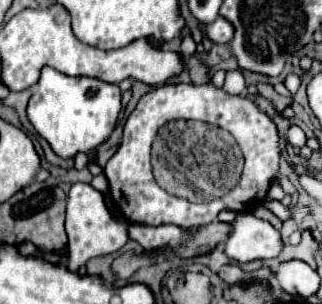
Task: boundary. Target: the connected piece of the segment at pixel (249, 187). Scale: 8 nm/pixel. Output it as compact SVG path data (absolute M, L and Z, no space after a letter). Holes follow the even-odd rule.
M211 82L195 86L195 84L165 84L151 92L147 92L137 108L129 114L125 128L123 128L123 142L117 148L115 156L105 166L105 176L109 180L111 198L117 202L123 216L133 224L175 224L181 228L197 228L203 224L211 224L217 220L219 212L233 210L233 212L251 212L255 206L263 202L267 196L269 186L279 178L279 160L281 160L281 146L279 146L279 132L269 118L255 102L247 96L231 96L223 88L215 88ZM179 118L193 118L207 124L215 124L225 128L239 144L245 156L245 168L241 174L241 182L225 196L209 202L209 204L193 204L189 200L177 198L167 194L151 174L151 144L157 130L169 122Z

